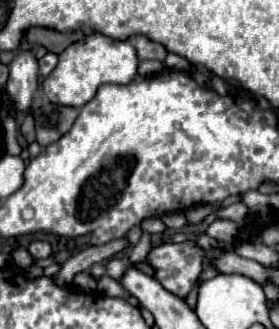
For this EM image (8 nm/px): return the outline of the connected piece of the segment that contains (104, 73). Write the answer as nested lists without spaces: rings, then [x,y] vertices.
[[[92,32],[84,40],[70,44],[60,54],[58,66],[44,80],[42,88],[48,94],[50,102],[80,108],[94,98],[98,86],[102,84],[130,84],[138,74],[138,64],[140,60],[136,58],[136,48],[132,46],[130,40],[114,42],[112,38],[100,32]]]

